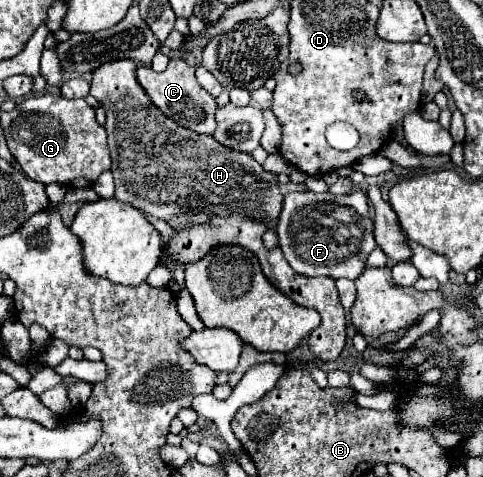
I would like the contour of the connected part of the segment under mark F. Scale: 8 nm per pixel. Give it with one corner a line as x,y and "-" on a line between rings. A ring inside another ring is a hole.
312,191
290,193
284,197
284,205
276,223
276,233
284,257
296,273
306,277
332,277
332,279
346,277
352,281
364,271
366,257
376,247
372,231
374,223
368,213
366,195
362,191
354,191
348,195
330,195
330,193
312,193

